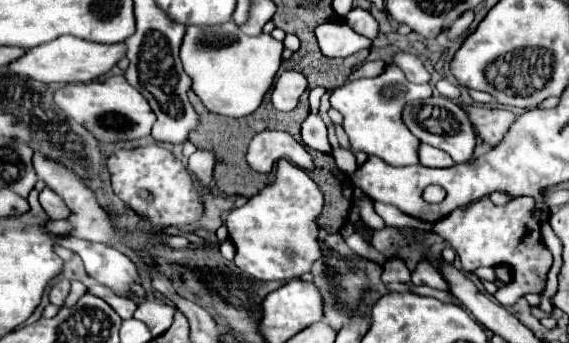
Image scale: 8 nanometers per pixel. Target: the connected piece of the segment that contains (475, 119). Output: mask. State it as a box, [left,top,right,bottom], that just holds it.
[461,105,517,147]

